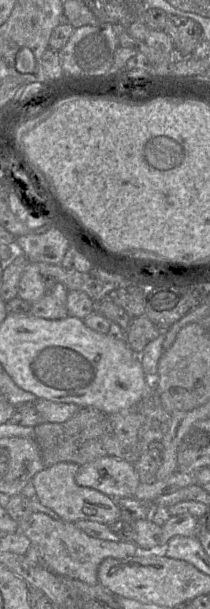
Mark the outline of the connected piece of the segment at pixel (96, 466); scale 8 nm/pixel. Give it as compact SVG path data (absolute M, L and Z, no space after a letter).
M113 456L99 457L79 466L75 481L113 499L134 497L140 484L133 464Z

